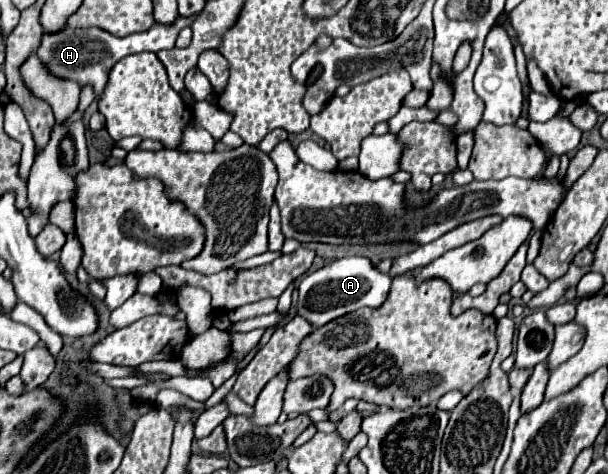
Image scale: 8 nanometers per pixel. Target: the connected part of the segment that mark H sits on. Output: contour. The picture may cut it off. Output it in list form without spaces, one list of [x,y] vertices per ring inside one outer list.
[[[178,16],[178,20],[174,20],[174,24],[158,24],[156,22],[150,30],[140,32],[140,34],[134,32],[124,38],[110,36],[110,32],[102,32],[102,28],[70,28],[70,26],[66,26],[60,32],[46,32],[40,40],[36,54],[42,60],[42,64],[50,70],[50,74],[64,78],[64,80],[74,80],[80,84],[80,88],[90,84],[98,98],[98,96],[102,96],[102,92],[106,88],[108,72],[112,70],[112,66],[118,60],[122,60],[128,54],[136,54],[136,52],[158,52],[164,48],[166,50],[174,48],[178,32],[182,28],[190,26],[192,22],[194,22],[194,16]]]

